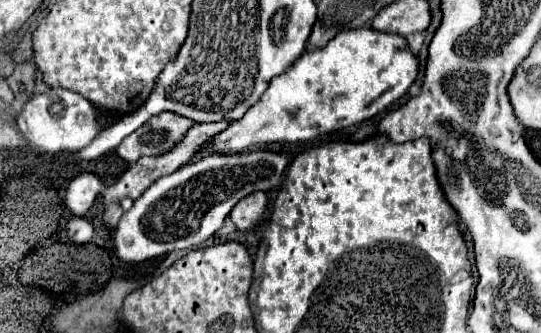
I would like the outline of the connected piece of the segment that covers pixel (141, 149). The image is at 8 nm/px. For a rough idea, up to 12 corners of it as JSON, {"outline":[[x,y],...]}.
{"outline":[[163,112],[123,138],[117,154],[129,164],[161,156],[195,122]]}

